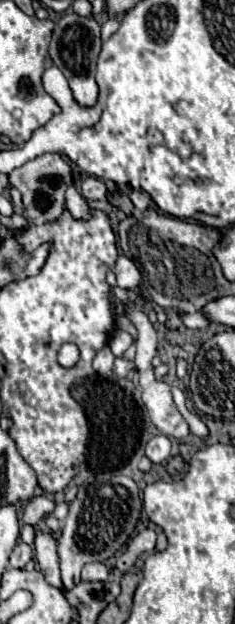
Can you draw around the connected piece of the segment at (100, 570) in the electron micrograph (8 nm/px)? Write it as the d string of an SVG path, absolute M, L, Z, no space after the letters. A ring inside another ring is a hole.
M87 563L85 575L81 575L83 581L107 581L109 569L103 563Z

